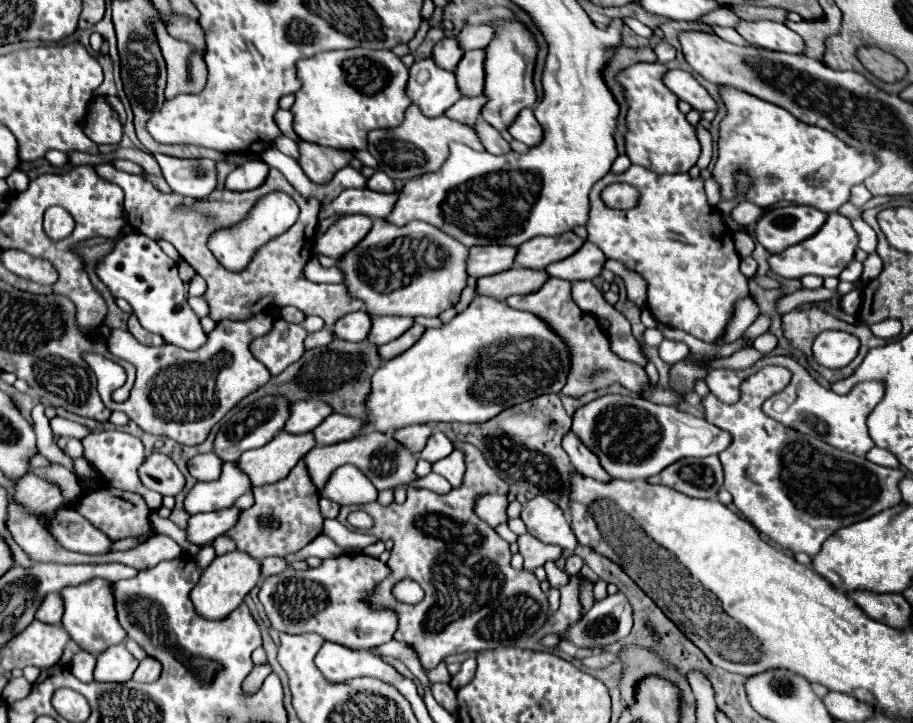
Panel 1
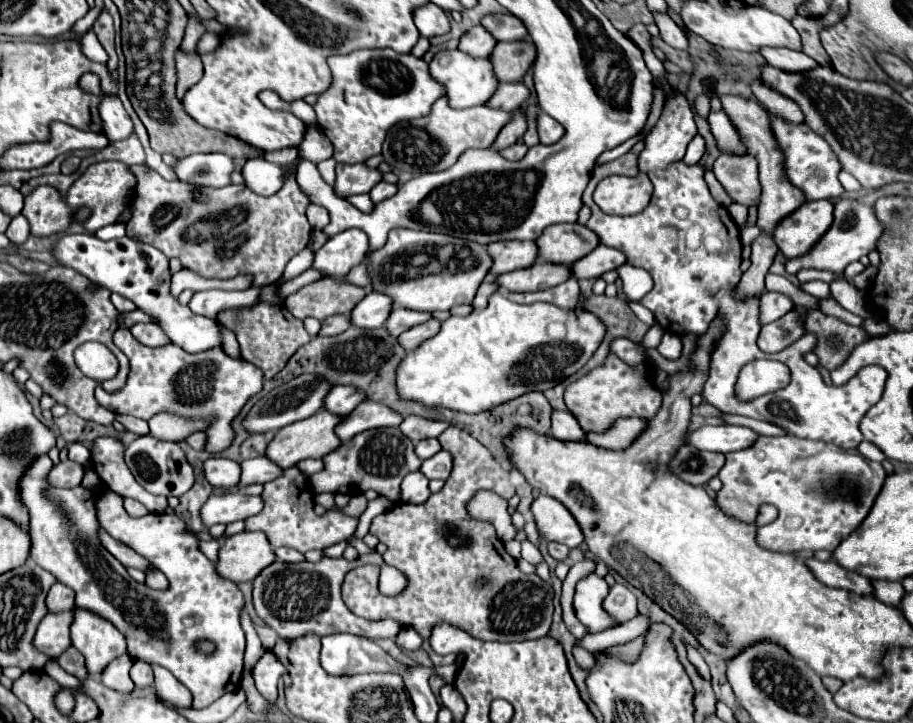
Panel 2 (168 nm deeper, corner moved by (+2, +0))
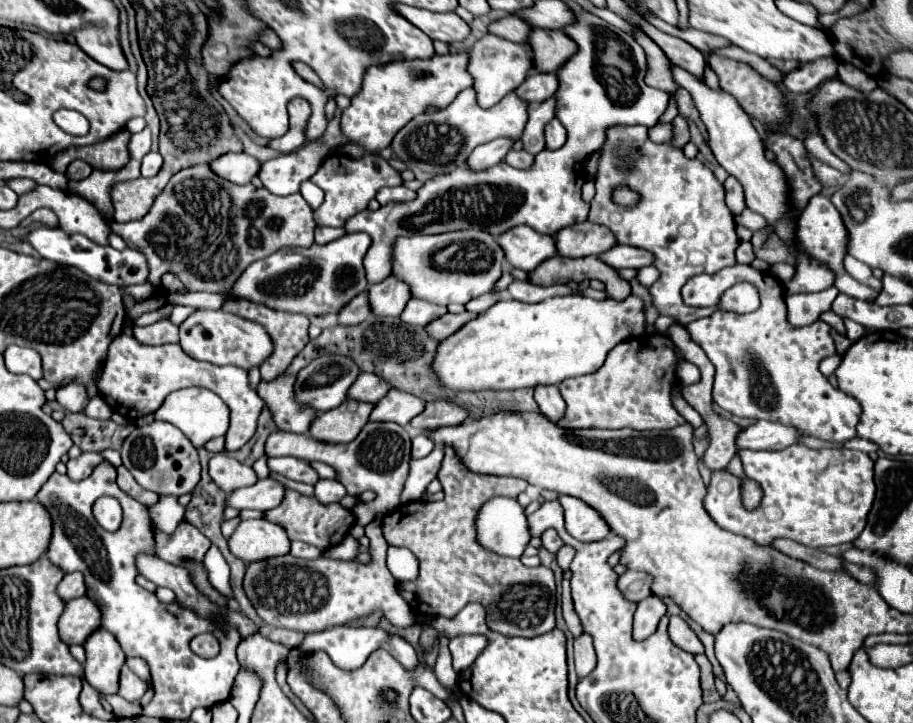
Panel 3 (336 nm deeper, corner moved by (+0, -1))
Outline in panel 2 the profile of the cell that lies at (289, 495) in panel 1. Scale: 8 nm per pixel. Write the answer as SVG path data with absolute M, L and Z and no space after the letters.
M296 467L286 469L286 473L282 477L264 483L262 497L266 501L264 509L258 515L248 517L246 529L264 531L274 549L292 547L292 549L298 549L300 553L306 553L310 549L326 549L334 543L348 541L358 527L358 517L350 517L350 515L338 511L336 507L328 509L324 515L316 515L314 507L312 507L310 481Z

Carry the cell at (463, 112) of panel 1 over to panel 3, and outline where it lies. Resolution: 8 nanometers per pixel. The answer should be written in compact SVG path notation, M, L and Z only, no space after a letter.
M528 74L526 80L516 88L516 96L520 96L526 104L538 104L554 96L558 88L554 74Z

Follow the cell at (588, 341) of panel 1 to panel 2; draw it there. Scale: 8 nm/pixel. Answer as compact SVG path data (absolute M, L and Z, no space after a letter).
M572 277L566 283L560 283L556 287L544 289L544 291L536 291L536 293L506 293L506 297L514 303L536 303L536 301L546 301L546 303L554 303L560 305L564 309L572 309L576 307L576 301L580 297L580 287L576 283L576 279Z

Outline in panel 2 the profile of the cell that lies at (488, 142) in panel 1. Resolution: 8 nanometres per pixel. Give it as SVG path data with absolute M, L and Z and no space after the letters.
M518 141L518 143L502 149L500 155L502 155L504 159L508 159L508 161L520 161L520 159L526 155L526 151L528 151L528 147L526 147L522 141Z

